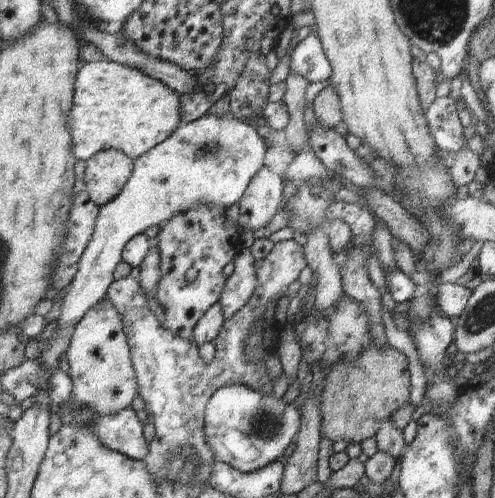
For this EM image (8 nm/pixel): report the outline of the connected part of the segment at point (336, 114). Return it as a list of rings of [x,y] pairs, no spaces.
[[[330,86],[324,87],[313,100],[314,114],[317,122],[324,128],[330,128],[342,136],[349,134],[342,110],[340,110],[339,96]]]

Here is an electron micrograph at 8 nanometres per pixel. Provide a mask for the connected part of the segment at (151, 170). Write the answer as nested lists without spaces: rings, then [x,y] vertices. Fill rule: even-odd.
[[[206,114],[206,116],[192,122],[181,124],[174,130],[172,136],[169,136],[164,142],[157,144],[152,150],[137,159],[133,159],[132,174],[118,196],[100,207],[92,238],[78,263],[79,271],[71,282],[70,290],[60,300],[62,308],[57,319],[58,330],[56,330],[54,338],[47,340],[48,344],[42,350],[42,356],[39,357],[38,362],[42,362],[44,368],[50,370],[50,372],[56,372],[59,369],[60,358],[64,356],[66,348],[72,340],[72,332],[74,332],[76,324],[84,318],[90,308],[106,297],[106,292],[114,281],[114,270],[122,261],[122,250],[124,250],[124,246],[126,246],[129,239],[134,238],[137,234],[142,234],[150,226],[158,226],[160,222],[170,220],[176,212],[188,210],[188,208],[194,208],[194,206],[200,206],[200,204],[220,206],[220,208],[226,209],[238,204],[244,196],[250,180],[256,176],[256,172],[260,168],[265,166],[266,151],[267,144],[256,132],[255,127],[238,120],[230,114],[225,116]]]

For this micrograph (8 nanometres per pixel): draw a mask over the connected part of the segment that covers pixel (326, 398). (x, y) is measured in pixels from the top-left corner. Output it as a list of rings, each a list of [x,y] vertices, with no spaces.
[[[370,344],[360,352],[356,364],[344,360],[326,375],[320,392],[320,434],[333,443],[342,440],[348,445],[352,442],[360,444],[375,438],[382,424],[409,402],[410,370],[406,355],[390,346],[378,348]]]

